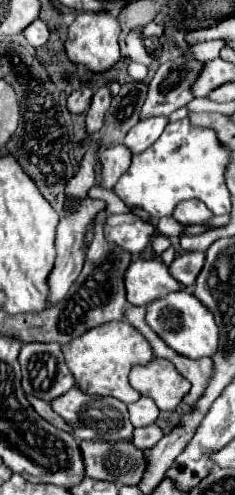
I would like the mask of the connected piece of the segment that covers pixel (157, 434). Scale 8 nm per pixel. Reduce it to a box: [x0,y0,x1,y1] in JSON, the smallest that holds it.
[133,423,163,449]

